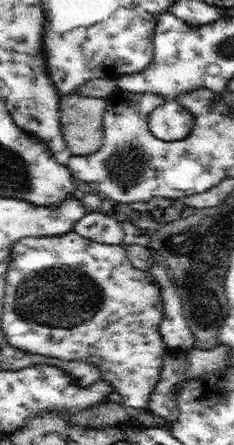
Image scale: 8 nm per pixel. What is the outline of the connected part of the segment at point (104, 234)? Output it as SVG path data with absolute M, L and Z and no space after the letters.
M101 210L87 212L76 225L74 232L100 244L122 244L124 232L120 227L120 222Z

